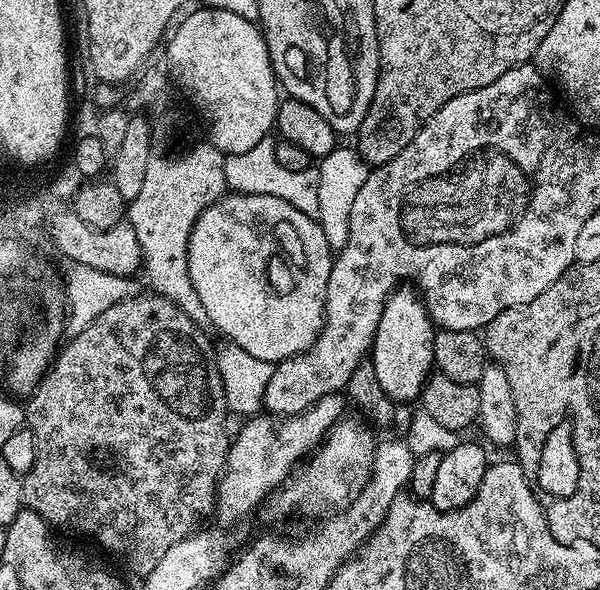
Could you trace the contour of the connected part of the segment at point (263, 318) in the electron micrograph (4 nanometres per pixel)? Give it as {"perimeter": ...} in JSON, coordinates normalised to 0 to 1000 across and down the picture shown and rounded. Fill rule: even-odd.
{"perimeter":[[[387,324],[377,325],[373,332],[352,344],[330,366],[310,419],[312,459],[317,463],[317,476],[323,483],[325,493],[330,495],[338,522],[345,527],[360,563],[370,564],[377,580],[405,588],[405,595],[412,595],[412,602],[425,602],[425,608],[438,608],[450,615],[475,612],[495,598],[512,595],[533,568],[535,554],[540,549],[545,473],[552,466],[557,434],[558,429],[550,422],[538,395],[538,385],[533,383],[528,368],[505,364],[505,358],[498,358],[498,351],[485,351],[485,344],[478,344],[458,331],[425,331],[423,327],[390,327]]]}

